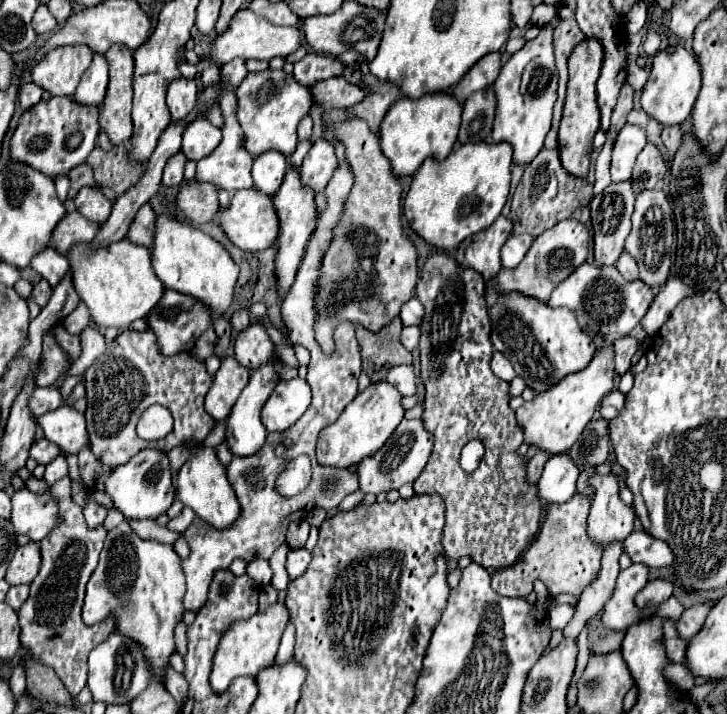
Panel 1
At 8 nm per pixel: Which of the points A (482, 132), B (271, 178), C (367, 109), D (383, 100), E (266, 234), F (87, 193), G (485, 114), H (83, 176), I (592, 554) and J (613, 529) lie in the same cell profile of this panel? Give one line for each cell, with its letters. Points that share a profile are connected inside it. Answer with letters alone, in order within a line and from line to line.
A G
B
C D
E
F
H
I
J

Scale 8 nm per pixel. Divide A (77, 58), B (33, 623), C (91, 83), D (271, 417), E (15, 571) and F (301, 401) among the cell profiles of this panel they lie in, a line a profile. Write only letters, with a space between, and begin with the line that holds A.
A
B
C
D F
E

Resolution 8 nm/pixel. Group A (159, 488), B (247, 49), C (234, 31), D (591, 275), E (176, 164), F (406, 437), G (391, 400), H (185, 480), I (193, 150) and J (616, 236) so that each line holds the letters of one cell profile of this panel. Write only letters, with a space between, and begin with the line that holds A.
A
B C
D
E
F
G
H
I
J

